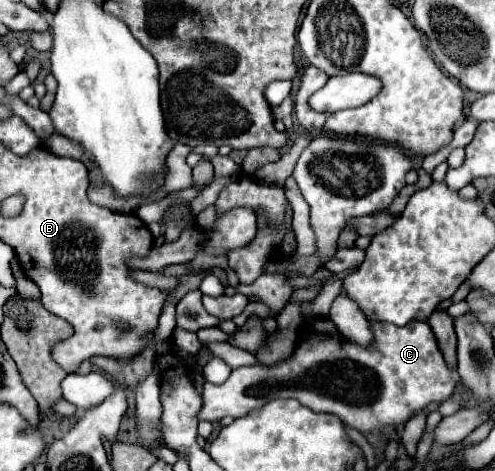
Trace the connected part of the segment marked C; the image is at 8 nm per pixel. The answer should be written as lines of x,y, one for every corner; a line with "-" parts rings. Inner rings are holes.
311,319
305,323
301,331
301,339
297,343
295,353
291,359
265,367
265,365
253,365
253,367
239,367
231,373
231,377
223,385
205,383
203,385
203,407
197,415
199,421
217,421
225,415
241,417
271,399
297,399
301,405
307,405
313,411
319,413
333,413
343,423
365,431
381,431
383,427
397,427
399,423
405,423
413,411
423,409
427,403
441,403
447,397
453,395
459,375
455,369
449,369
443,361
443,355
437,347
435,335
431,327
425,321
411,321
405,327
397,327
391,323
371,323
371,329
375,333
377,345
373,349
363,349
359,345
349,343
337,333
337,327
331,319

